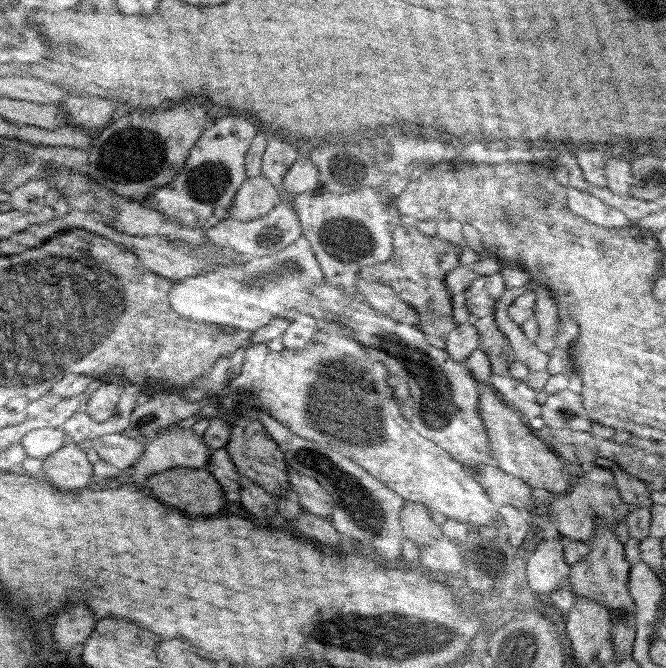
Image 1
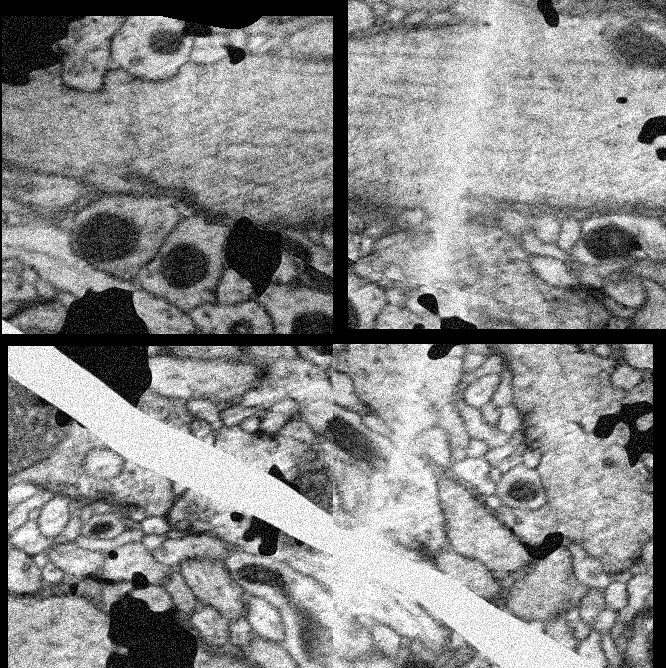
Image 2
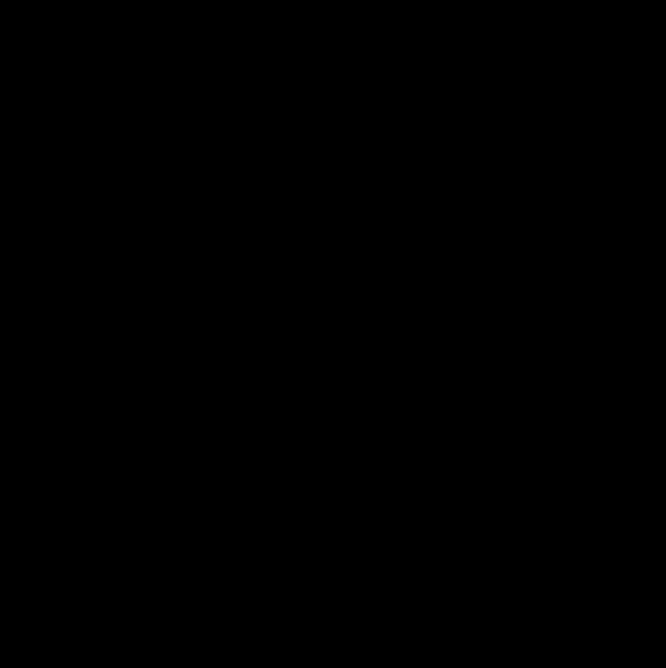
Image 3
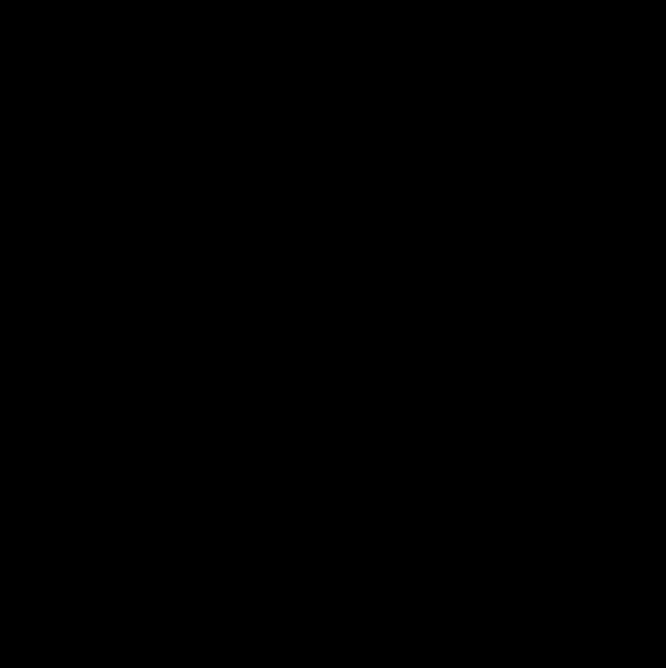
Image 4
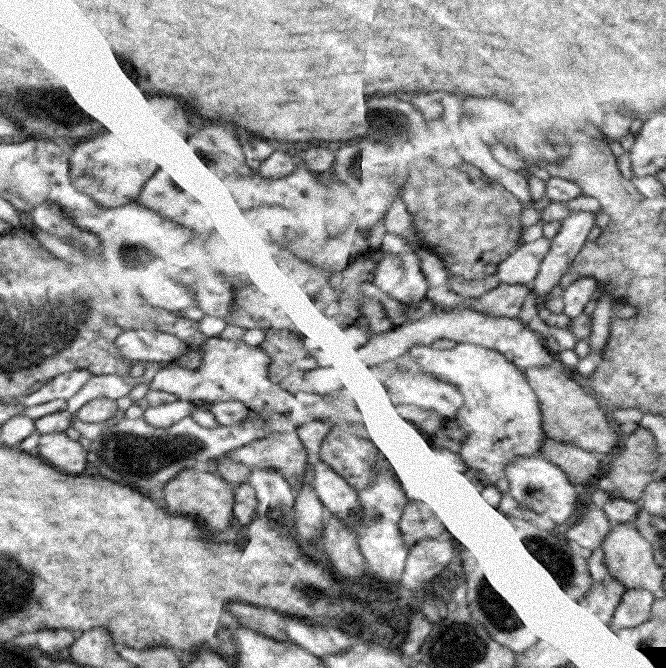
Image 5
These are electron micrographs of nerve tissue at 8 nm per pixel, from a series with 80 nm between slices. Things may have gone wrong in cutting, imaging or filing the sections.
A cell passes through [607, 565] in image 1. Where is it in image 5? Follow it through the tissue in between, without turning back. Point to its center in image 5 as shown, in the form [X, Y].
[630, 559]

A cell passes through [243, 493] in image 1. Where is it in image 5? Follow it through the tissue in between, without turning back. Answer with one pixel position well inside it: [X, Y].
[279, 495]

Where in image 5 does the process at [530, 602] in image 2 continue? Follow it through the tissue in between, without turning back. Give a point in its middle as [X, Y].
[640, 463]

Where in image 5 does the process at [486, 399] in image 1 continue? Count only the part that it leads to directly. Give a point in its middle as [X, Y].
[569, 415]

